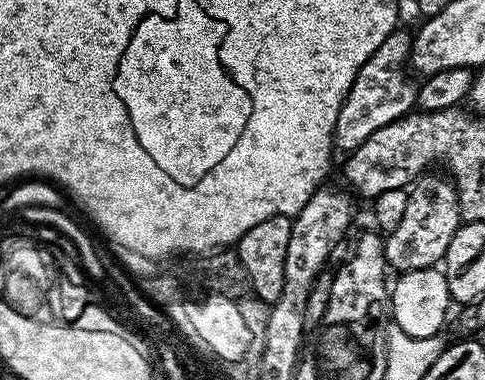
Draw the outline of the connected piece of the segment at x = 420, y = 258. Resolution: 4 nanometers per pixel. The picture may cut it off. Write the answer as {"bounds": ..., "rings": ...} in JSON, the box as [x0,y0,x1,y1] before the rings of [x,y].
{"bounds":[383,174,459,273],"rings":[[[424,174],[410,185],[405,218],[401,218],[397,230],[386,233],[383,245],[386,263],[392,269],[395,267],[396,273],[436,267],[449,250],[453,234],[459,229],[459,195],[455,192],[454,184],[442,175],[431,175],[435,174]]]}

